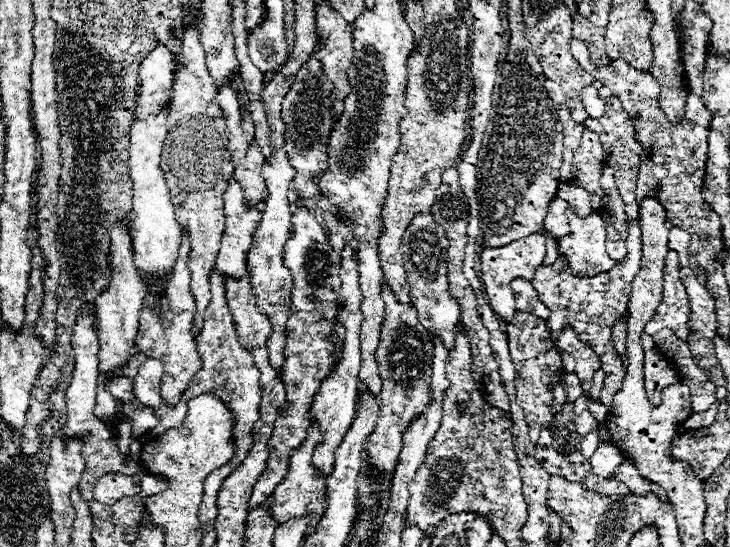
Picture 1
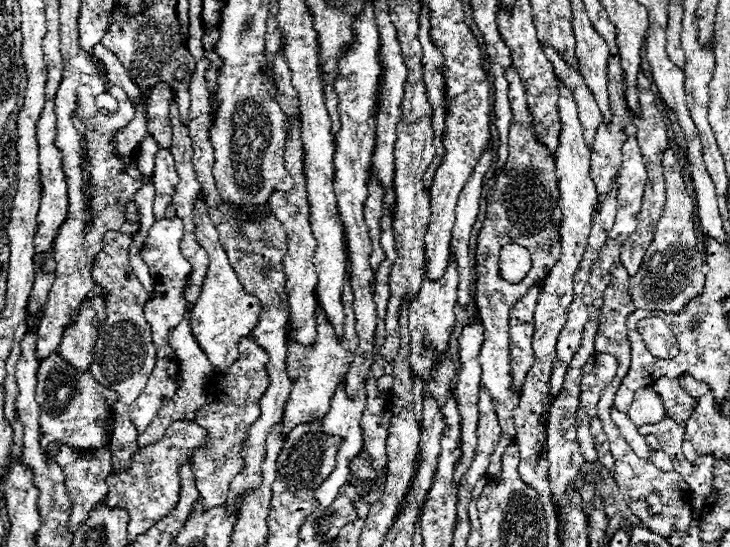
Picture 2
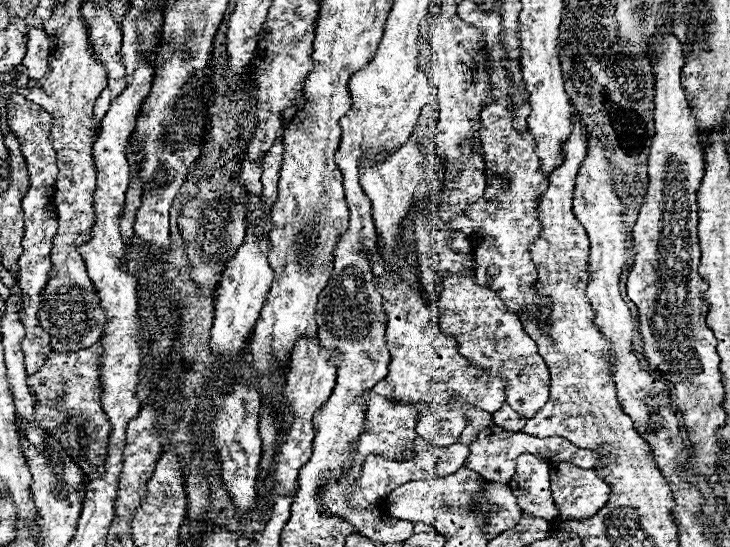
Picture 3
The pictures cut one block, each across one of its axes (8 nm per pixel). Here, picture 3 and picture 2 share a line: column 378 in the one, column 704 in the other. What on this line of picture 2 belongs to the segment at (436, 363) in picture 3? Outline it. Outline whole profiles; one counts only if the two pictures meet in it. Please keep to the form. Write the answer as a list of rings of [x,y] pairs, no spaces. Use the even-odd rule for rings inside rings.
[[[668,148],[662,154],[662,166],[666,176],[666,206],[656,226],[654,240],[644,254],[642,266],[628,282],[628,292],[636,308],[680,312],[680,308],[684,308],[684,304],[688,304],[692,296],[704,292],[706,252],[704,252],[704,244],[698,244],[696,238],[696,230],[692,222],[694,200],[686,190],[686,182],[682,178],[682,164],[672,148]],[[682,374],[680,378],[680,386],[688,392],[688,394],[692,394],[692,398],[700,398],[700,396],[704,396],[710,388],[708,388],[708,384],[704,384],[704,382],[700,382],[700,380],[696,380],[696,378],[692,378],[690,374]]]

